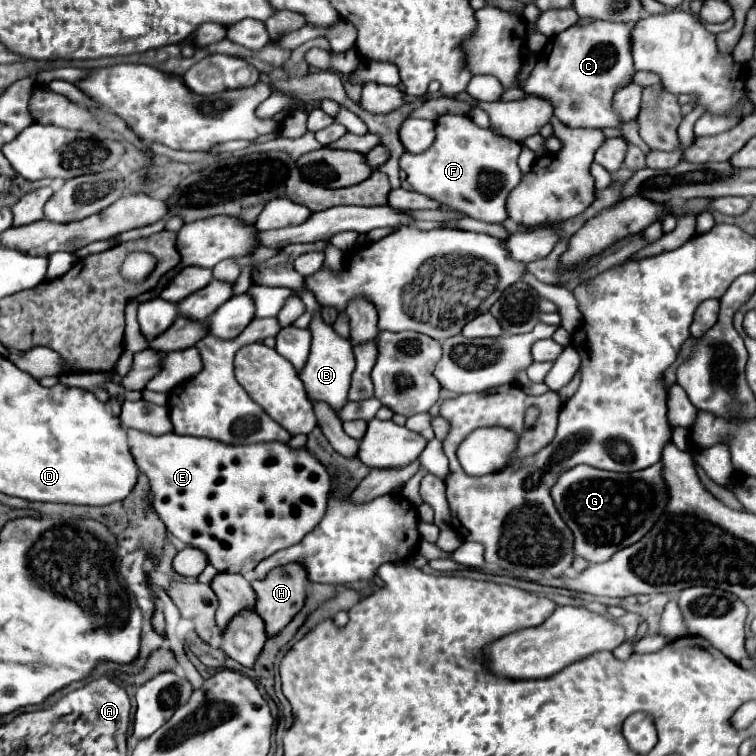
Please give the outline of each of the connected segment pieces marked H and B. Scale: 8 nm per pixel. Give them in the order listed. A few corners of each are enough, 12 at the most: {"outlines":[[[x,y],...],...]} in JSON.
{"outlines":[[[300,562],[250,582],[266,634],[280,632],[304,606],[308,572]],[[320,313],[300,378],[336,412],[348,400],[354,354]]]}

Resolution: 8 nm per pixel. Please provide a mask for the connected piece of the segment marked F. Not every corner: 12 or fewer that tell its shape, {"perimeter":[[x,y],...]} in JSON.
{"perimeter":[[468,116],[404,152],[412,190],[500,224],[520,144]]}

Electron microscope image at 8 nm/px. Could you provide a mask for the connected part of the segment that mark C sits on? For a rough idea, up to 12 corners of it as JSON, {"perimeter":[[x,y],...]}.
{"perimeter":[[634,24],[570,26],[524,92],[566,126],[620,126]]}

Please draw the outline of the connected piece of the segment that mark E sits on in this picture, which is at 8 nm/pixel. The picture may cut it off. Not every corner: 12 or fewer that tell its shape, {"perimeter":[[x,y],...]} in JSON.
{"perimeter":[[128,430],[152,508],[218,572],[320,524],[330,474],[284,442]]}

